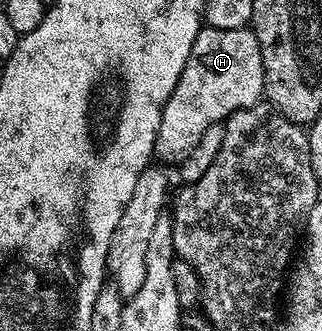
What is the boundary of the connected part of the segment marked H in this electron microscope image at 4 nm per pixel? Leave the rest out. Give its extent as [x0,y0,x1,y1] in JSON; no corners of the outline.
[155,26,263,165]

